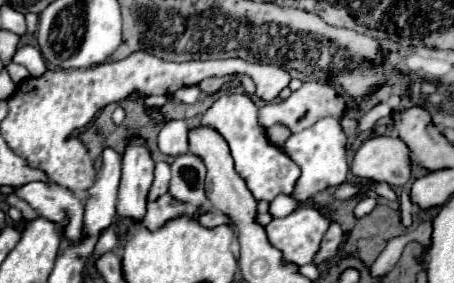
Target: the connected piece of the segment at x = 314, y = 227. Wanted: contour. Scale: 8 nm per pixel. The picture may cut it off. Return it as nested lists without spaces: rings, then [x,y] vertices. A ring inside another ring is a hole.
[[[302,204],[290,216],[274,218],[266,226],[266,236],[284,254],[286,262],[302,266],[312,262],[326,228],[328,218],[320,210]]]

